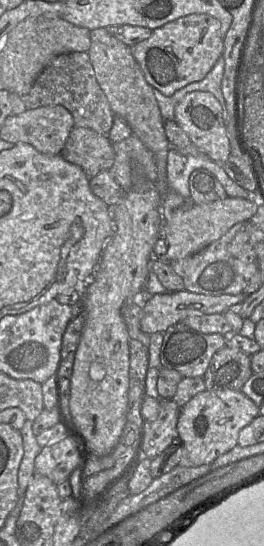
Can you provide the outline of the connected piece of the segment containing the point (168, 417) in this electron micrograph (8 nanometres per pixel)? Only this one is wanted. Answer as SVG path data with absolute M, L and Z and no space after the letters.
M161 399L157 418L146 421L143 444L144 457L154 458L178 438L177 423L180 407L172 399Z

